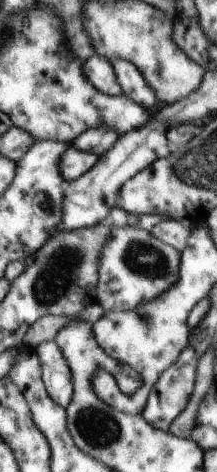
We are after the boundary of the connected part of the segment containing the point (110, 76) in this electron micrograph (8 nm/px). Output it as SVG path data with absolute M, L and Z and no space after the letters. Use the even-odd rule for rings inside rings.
M98 54L93 55L84 63L86 75L90 75L87 80L94 83L102 93L107 96L118 97L123 95L123 89L118 83L114 68L109 59Z

